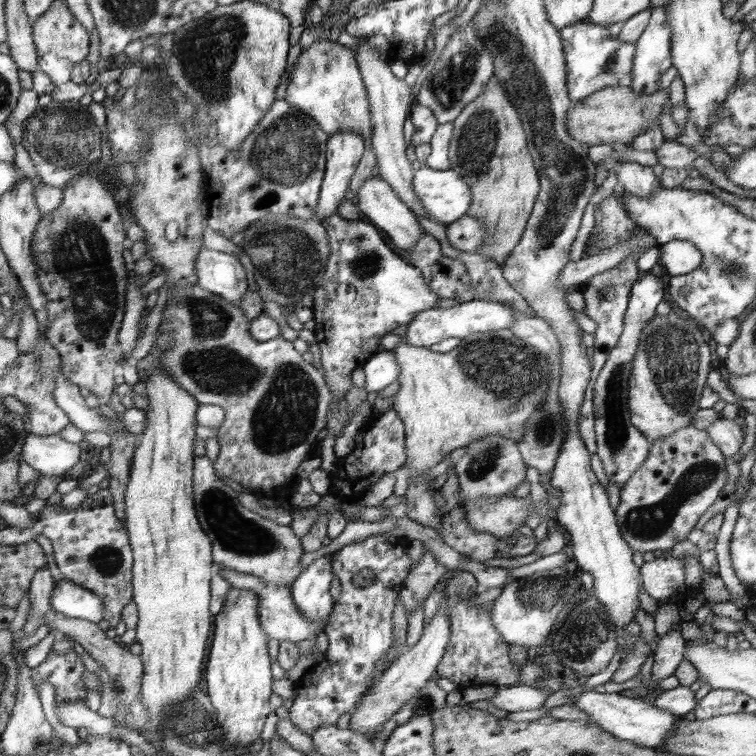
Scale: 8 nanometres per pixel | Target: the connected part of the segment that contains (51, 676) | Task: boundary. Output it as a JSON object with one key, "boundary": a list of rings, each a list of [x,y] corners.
{"boundary":[[[74,649],[66,655],[56,655],[52,650],[46,658],[36,668],[32,668],[32,683],[36,691],[40,692],[40,685],[44,681],[49,681],[55,689],[56,705],[64,701],[74,703],[74,701],[86,702],[86,688],[83,681],[84,662],[78,650]]]}

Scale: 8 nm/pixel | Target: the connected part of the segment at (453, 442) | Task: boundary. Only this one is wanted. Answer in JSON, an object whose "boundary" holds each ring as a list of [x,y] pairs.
{"boundary":[[[502,329],[492,337],[484,336],[480,340],[471,340],[466,346],[462,343],[453,351],[438,353],[424,347],[414,347],[408,343],[405,336],[400,337],[400,343],[391,350],[398,360],[401,374],[398,375],[400,388],[394,395],[392,409],[398,412],[398,416],[406,423],[406,452],[408,461],[406,468],[409,471],[408,488],[405,500],[407,501],[407,518],[418,522],[421,526],[434,528],[441,536],[442,514],[438,514],[432,494],[440,488],[431,488],[434,477],[430,477],[428,470],[439,462],[445,460],[446,454],[450,454],[456,448],[466,447],[476,439],[490,436],[494,433],[502,433],[506,439],[512,439],[518,444],[526,421],[534,411],[538,411],[540,403],[544,401],[550,385],[550,360],[534,346],[526,344],[516,337],[510,329]]]}

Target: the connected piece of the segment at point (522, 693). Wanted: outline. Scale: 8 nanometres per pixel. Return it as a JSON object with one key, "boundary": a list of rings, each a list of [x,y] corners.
{"boundary":[[[527,685],[497,686],[496,694],[486,698],[496,708],[504,712],[520,712],[520,710],[536,710],[544,706],[550,695],[546,690]]]}

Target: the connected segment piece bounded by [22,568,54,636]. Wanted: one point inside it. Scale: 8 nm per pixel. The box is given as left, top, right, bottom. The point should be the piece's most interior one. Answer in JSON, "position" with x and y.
{"position":[39,593]}

